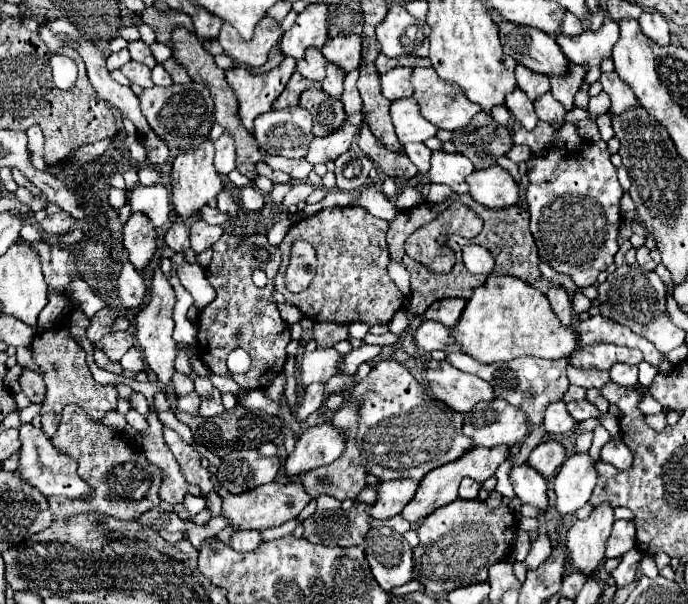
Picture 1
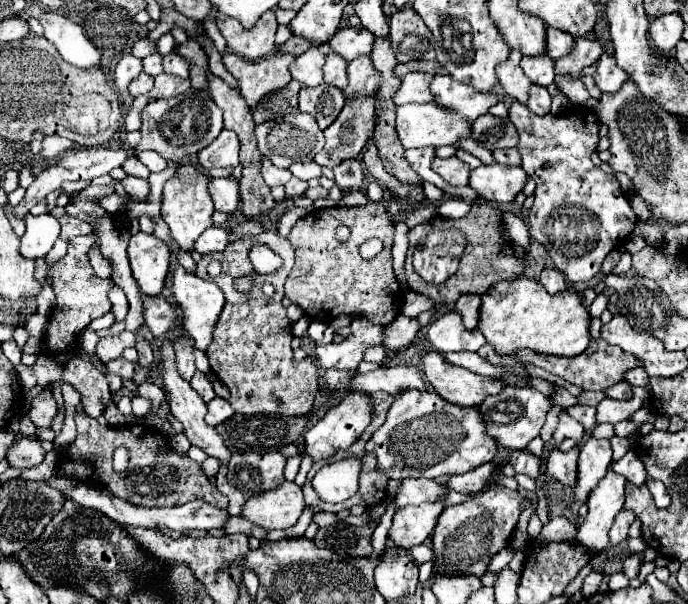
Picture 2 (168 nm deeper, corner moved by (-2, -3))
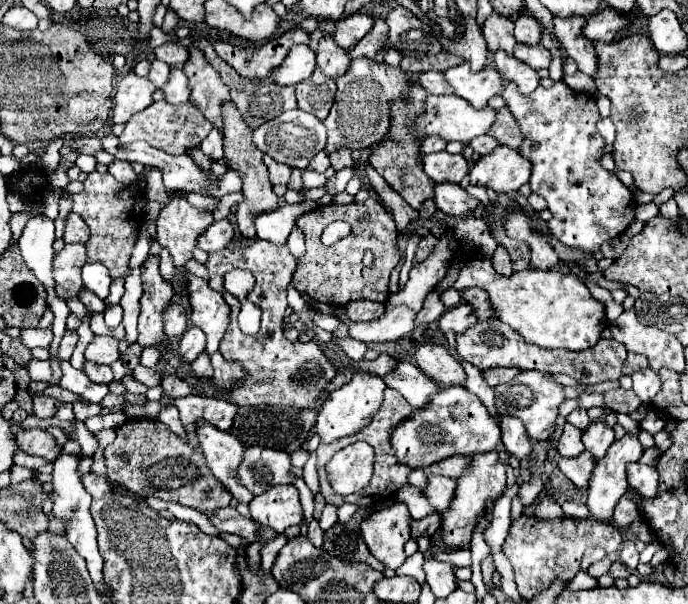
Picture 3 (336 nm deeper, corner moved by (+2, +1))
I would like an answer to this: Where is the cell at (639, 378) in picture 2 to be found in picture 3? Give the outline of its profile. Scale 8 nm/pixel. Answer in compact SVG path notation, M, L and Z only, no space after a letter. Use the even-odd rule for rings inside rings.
M649 367L645 369L639 369L631 375L633 379L633 391L637 393L637 397L643 401L643 403L651 403L653 397L657 395L657 391L661 389L661 381L659 381L659 375L655 371L651 371Z

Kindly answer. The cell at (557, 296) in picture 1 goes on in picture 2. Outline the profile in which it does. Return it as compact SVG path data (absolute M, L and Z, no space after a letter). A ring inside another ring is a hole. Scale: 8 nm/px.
M543 269L539 281L545 285L545 289L549 293L559 293L559 291L563 291L567 287L565 285L565 275L561 271L557 271L557 269Z

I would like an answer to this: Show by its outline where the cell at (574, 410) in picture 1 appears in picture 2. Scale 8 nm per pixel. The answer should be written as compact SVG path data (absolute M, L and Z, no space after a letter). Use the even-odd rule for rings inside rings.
M573 405L573 407L567 407L567 413L585 427L587 435L591 435L591 431L593 431L593 427L595 427L595 421L597 421L597 417L595 417L595 415L597 415L597 413L595 413L595 407Z

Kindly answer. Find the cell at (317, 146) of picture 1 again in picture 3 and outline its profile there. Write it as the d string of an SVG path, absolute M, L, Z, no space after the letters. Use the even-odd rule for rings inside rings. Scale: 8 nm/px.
M353 59L349 71L335 81L337 81L335 103L327 119L323 121L329 133L325 153L331 155L331 151L337 151L343 147L367 149L383 141L389 131L389 103L391 99L401 97L405 93L405 87L411 81L411 77L403 73L399 67L389 67L385 63L379 65L371 59Z

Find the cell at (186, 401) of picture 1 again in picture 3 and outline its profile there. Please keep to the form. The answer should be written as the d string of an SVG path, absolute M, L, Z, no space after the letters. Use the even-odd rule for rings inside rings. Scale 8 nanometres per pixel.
M201 353L193 363L191 363L191 373L197 381L209 381L211 375L213 375L213 367L211 367L211 361L209 361L209 355L207 353Z

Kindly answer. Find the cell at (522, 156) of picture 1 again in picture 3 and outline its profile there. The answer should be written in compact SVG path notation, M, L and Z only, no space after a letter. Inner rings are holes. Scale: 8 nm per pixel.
M479 135L479 139L473 139L469 145L473 147L475 153L479 153L479 155L489 155L491 151L495 151L495 147L497 147L499 143L497 143L497 139L493 139L493 137L489 137L489 135Z

